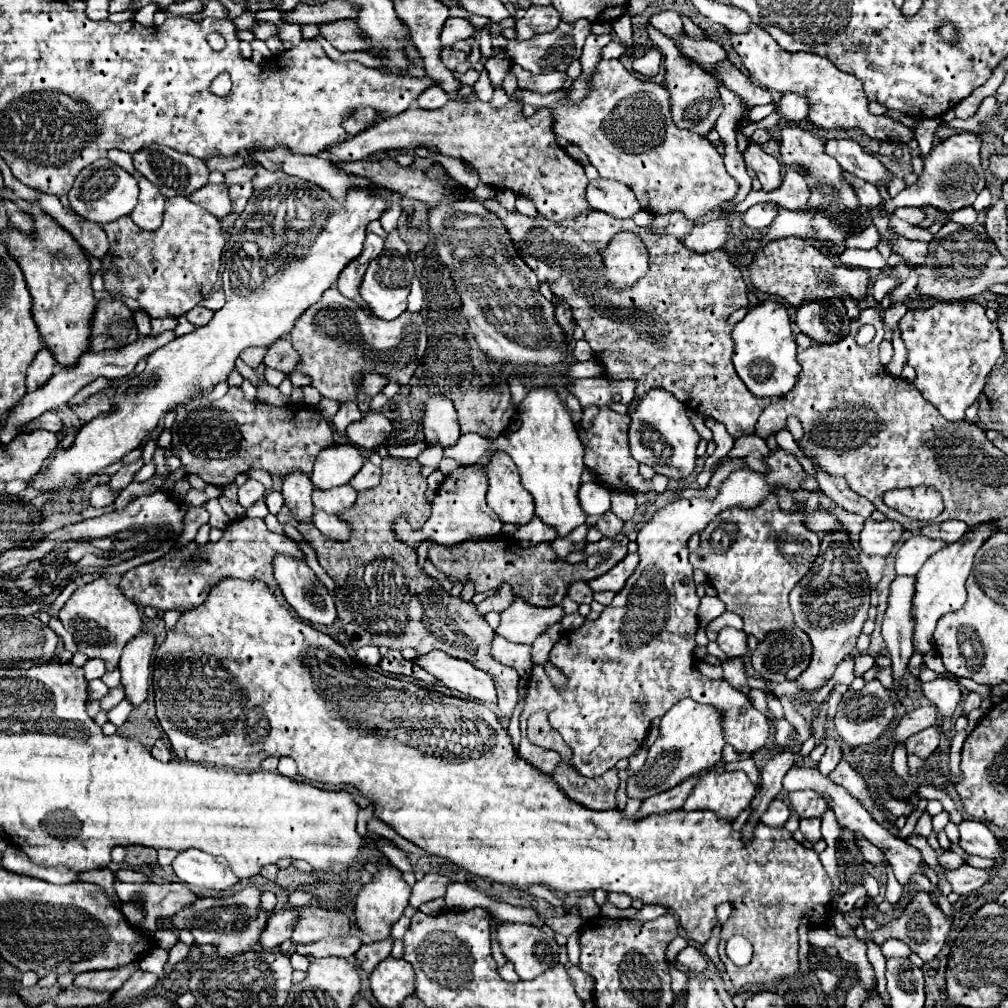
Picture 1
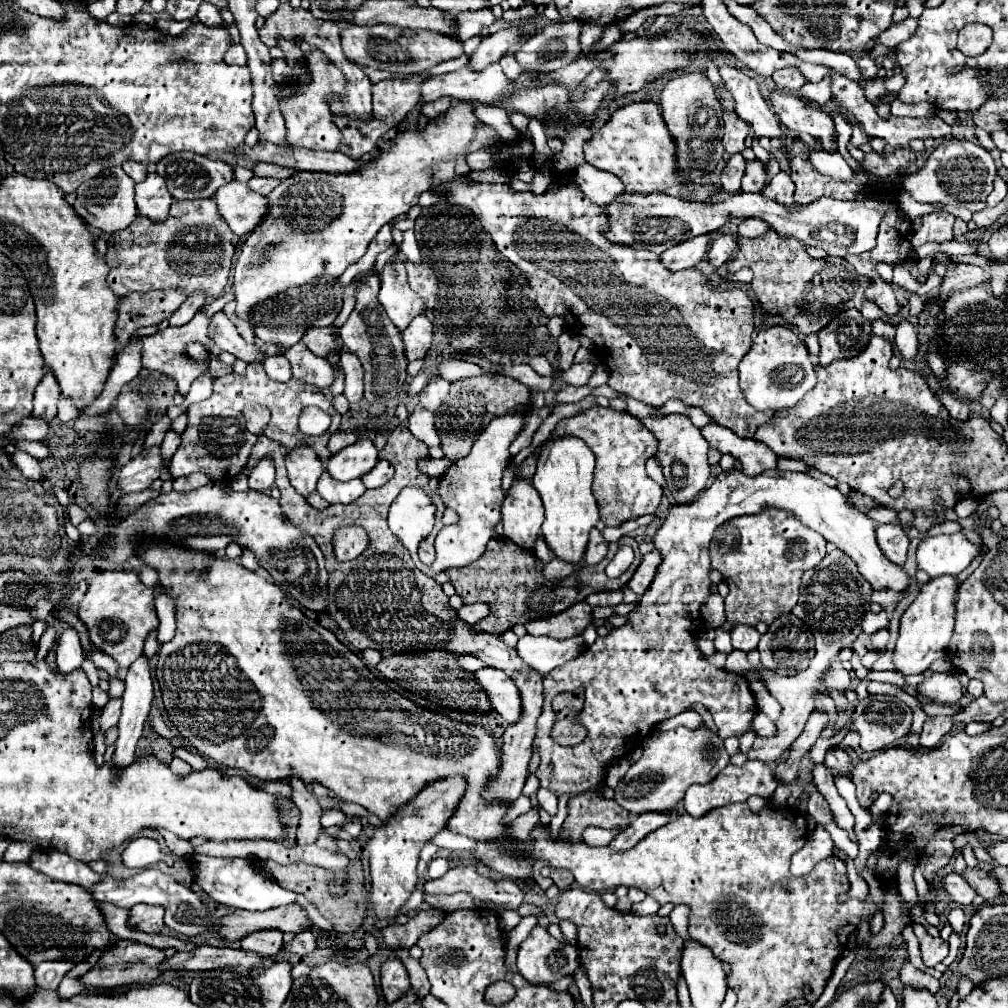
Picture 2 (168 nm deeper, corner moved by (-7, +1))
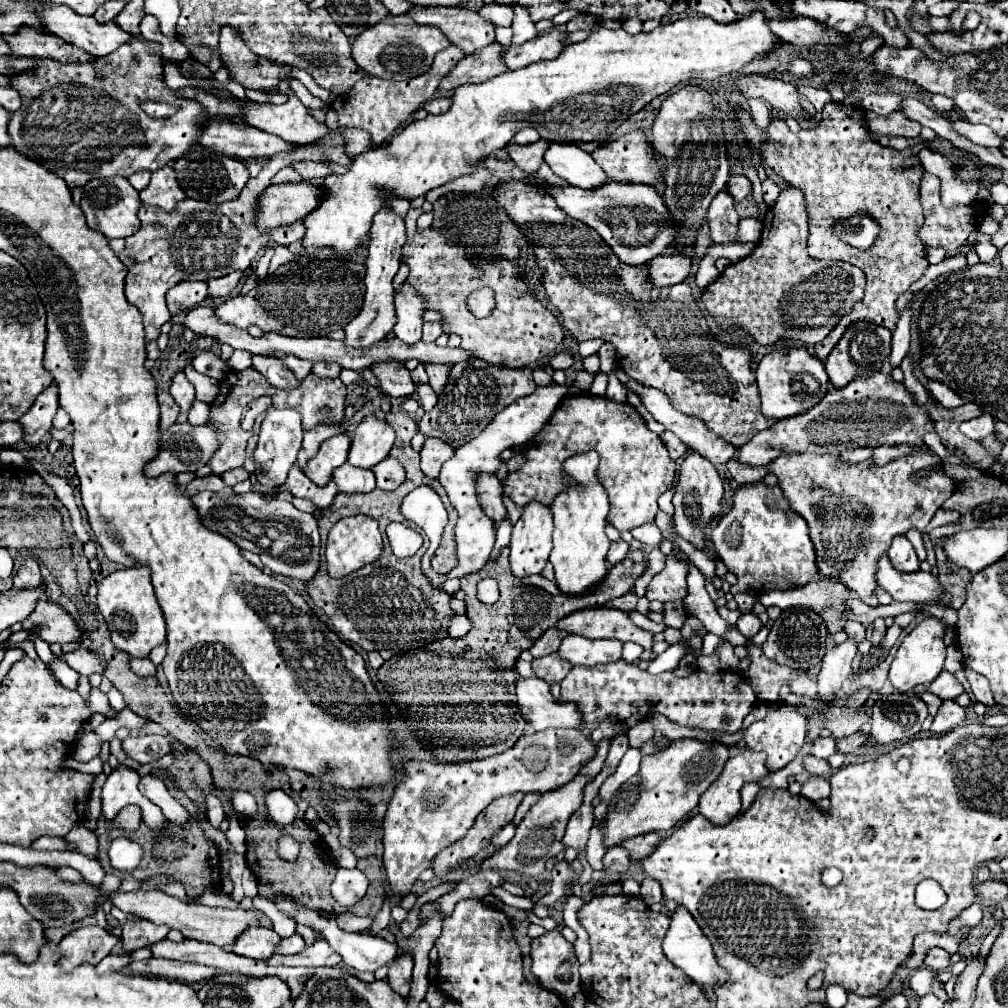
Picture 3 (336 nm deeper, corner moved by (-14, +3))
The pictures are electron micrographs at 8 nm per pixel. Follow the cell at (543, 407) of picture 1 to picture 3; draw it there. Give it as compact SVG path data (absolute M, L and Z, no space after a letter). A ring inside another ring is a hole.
M596 452L574 454L564 460L562 472L572 482L568 484L550 504L554 514L554 548L550 552L550 562L556 572L556 584L566 594L588 592L594 588L608 572L606 552L610 540L604 534L604 522L608 516L608 496L598 482L596 468L600 456Z

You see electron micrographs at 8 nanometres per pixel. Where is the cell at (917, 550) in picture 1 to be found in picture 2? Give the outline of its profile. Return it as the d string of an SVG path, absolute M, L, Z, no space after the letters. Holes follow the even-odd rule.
M961 532L949 536L925 536L917 550L919 570L925 570L931 578L963 572L985 548L973 544Z

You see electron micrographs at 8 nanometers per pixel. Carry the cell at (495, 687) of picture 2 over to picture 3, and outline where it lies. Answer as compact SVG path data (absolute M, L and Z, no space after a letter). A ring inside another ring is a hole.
M518 678L514 682L518 696L518 710L530 730L546 728L574 728L580 724L580 712L576 704L566 700L554 700L550 688L540 678Z

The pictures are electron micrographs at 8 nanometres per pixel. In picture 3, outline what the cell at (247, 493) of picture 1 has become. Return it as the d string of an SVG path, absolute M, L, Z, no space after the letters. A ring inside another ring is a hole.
M268 410L262 430L260 430L260 440L254 450L254 460L256 460L256 478L262 486L266 488L278 488L286 482L288 470L292 468L296 454L302 444L302 426L300 426L300 416L294 410Z

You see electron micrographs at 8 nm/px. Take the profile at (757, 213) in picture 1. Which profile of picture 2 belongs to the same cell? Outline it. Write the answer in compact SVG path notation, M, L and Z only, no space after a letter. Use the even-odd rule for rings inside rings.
M747 218L737 226L737 236L739 238L759 238L769 230L767 222L759 220L759 218Z

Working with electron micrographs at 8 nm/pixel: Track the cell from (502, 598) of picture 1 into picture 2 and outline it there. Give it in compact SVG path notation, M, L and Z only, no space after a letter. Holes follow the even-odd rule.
M471 604L471 606L461 606L457 610L457 618L465 624L475 624L487 614L487 604Z

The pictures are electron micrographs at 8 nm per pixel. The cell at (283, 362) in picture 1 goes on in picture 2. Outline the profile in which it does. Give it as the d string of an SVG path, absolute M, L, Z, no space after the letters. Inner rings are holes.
M301 342L291 346L285 352L285 358L291 362L293 376L305 384L313 384L317 388L329 388L333 384L333 368L325 358L315 356Z

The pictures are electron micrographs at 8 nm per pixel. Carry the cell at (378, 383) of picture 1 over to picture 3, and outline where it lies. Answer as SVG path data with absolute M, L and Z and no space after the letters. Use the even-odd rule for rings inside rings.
M386 360L386 362L374 362L370 366L372 374L378 378L380 382L380 390L386 396L394 396L394 398L404 398L410 396L416 386L410 378L408 368L404 366L404 362L398 360Z

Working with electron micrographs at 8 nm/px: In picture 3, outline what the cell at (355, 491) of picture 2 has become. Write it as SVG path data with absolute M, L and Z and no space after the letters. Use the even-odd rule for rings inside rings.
M342 464L332 472L332 480L342 494L356 494L356 492L372 492L376 488L376 480L372 470L364 468L350 468L350 464Z

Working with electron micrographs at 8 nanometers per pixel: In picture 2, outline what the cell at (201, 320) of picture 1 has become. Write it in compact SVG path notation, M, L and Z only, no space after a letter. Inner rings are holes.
M217 312L211 318L211 338L213 338L213 342L219 350L231 352L235 358L239 358L243 362L249 362L249 364L251 362L263 362L265 356L267 356L261 348L249 346L239 336L235 324L223 312Z

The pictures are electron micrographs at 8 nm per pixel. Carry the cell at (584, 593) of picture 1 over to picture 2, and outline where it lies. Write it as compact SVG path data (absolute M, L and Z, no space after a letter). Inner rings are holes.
M615 590L615 592L599 592L599 594L591 594L587 598L587 602L591 606L617 606L623 602L623 592Z

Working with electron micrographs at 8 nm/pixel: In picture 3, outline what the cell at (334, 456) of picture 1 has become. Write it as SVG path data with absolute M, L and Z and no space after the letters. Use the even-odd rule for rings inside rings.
M366 416L352 438L348 464L358 468L374 468L378 462L388 458L392 446L394 430L376 416Z

